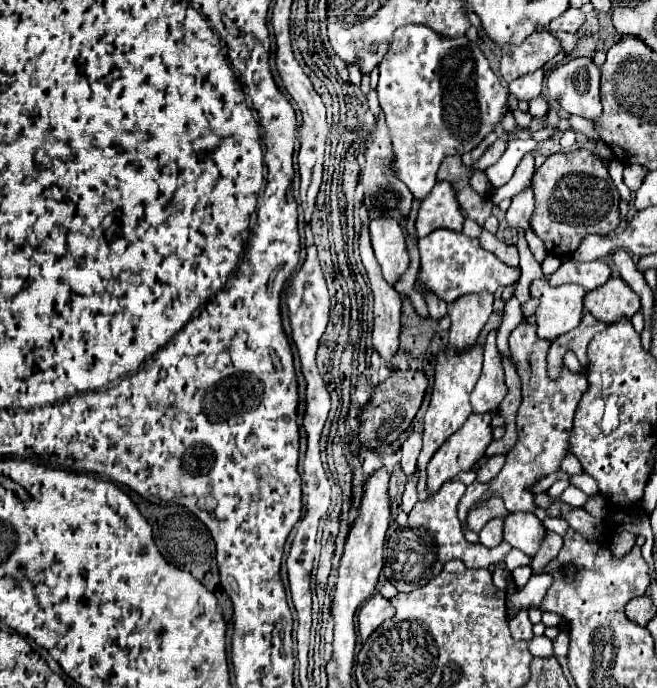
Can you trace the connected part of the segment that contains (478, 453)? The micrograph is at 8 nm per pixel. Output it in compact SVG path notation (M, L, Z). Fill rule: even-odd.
M472 414L462 428L458 428L432 456L428 464L428 494L434 494L440 490L440 486L446 480L452 480L460 470L472 470L472 466L478 462L478 458L484 456L486 446L492 442L492 426L490 426L492 414Z

